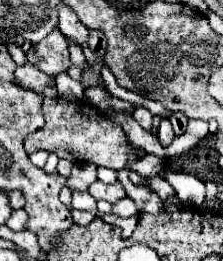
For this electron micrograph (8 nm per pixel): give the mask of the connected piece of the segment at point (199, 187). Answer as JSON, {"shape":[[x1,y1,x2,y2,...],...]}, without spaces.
{"shape":[[162,173,162,177,166,177,172,183,182,205,200,207,204,203,204,197,206,197,204,181,196,179,194,175,188,175,188,173]]}

